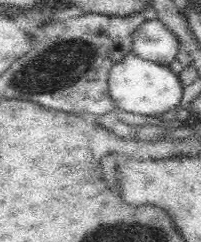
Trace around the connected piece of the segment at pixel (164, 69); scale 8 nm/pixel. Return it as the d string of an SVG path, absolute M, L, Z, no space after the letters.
M133 51L118 61L108 75L109 95L114 101L116 111L140 113L141 115L161 115L173 109L181 101L183 88L179 76L169 70L169 66L147 61Z

